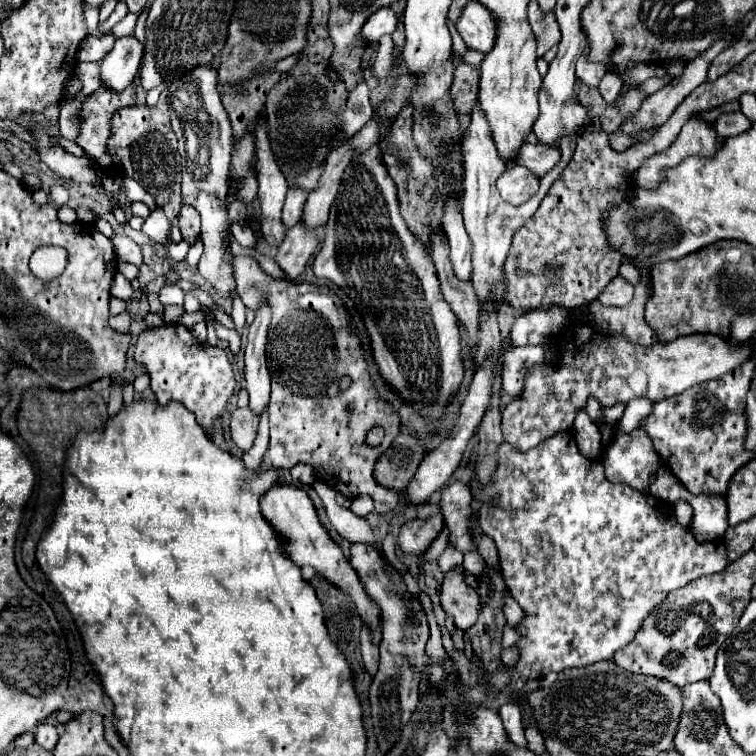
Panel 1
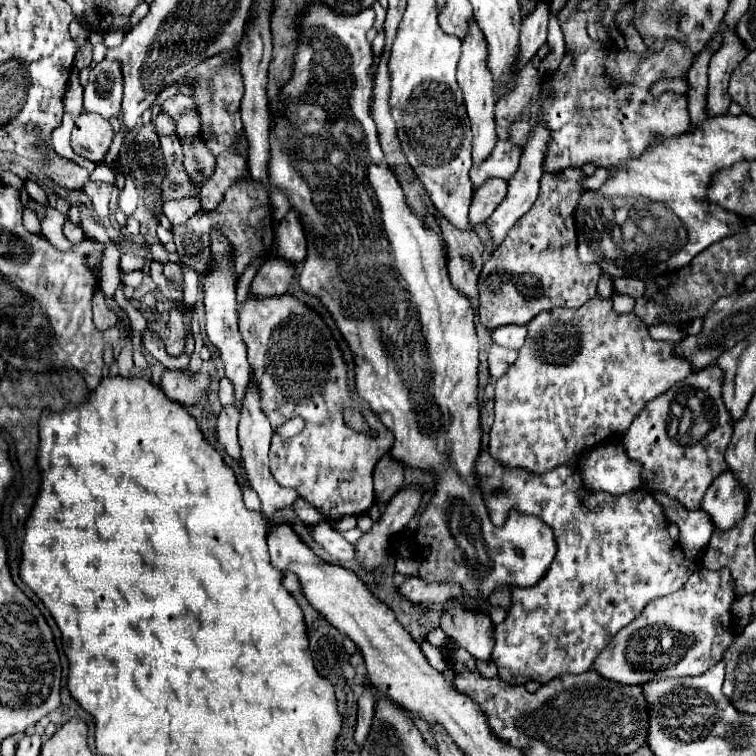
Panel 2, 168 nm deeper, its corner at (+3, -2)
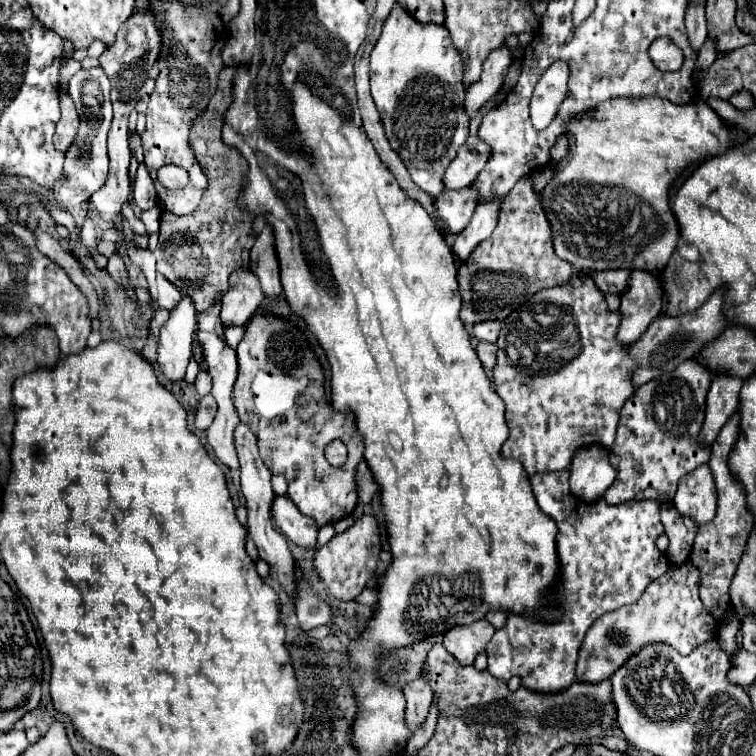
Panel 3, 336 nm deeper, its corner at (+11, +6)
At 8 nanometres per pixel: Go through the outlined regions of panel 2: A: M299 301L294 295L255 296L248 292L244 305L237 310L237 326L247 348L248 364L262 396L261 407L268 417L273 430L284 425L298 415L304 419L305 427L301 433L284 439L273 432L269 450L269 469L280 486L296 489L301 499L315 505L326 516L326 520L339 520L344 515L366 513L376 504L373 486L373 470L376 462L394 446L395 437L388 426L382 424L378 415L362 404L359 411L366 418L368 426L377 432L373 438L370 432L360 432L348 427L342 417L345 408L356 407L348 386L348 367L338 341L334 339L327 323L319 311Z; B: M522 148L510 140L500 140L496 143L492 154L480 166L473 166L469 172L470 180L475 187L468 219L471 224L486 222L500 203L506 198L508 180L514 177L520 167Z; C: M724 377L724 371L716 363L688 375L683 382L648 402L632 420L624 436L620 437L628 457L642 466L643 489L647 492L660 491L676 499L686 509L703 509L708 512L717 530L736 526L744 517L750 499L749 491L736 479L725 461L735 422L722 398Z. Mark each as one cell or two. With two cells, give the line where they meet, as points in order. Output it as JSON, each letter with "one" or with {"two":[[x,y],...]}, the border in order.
{"A":"one","B":{"two":[[507,180],[494,176],[486,179],[475,188]]},"C":{"two":[[729,470],[720,474],[711,483],[703,494],[702,501],[699,504],[700,508]]}}

